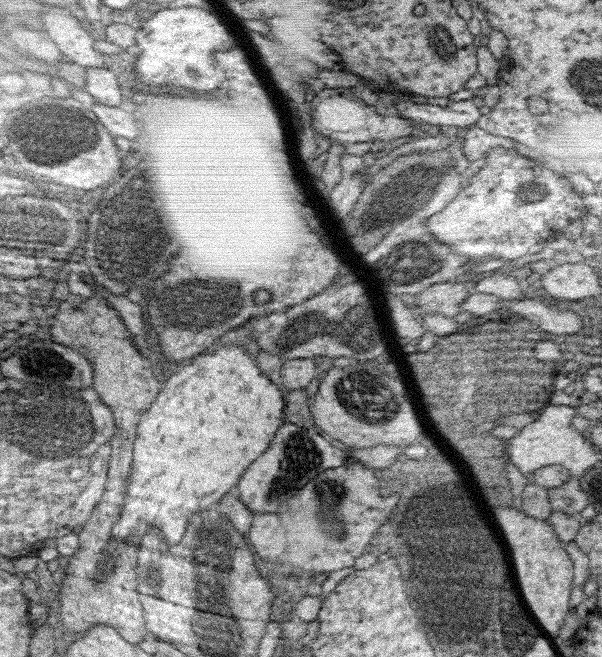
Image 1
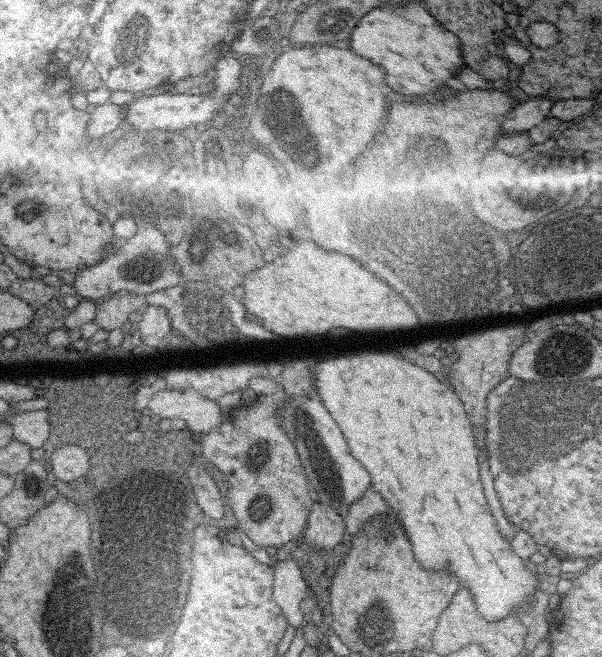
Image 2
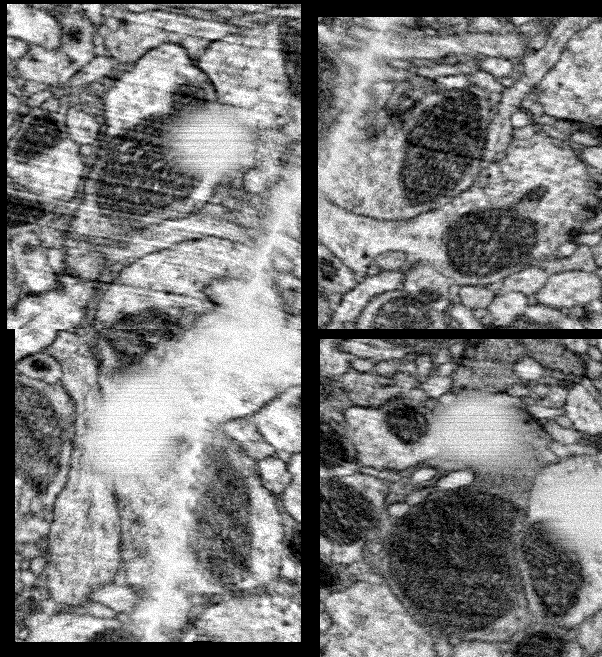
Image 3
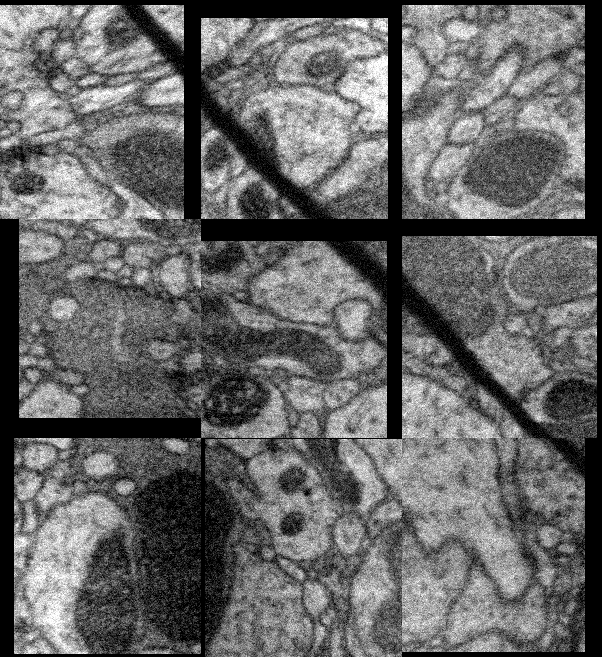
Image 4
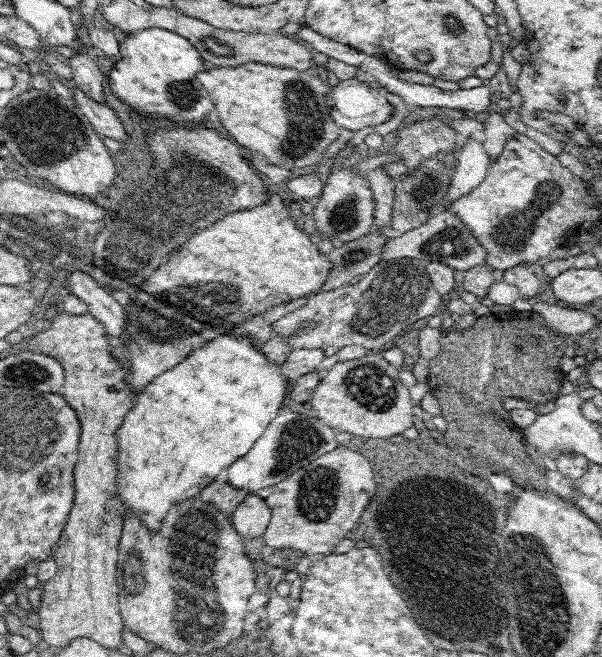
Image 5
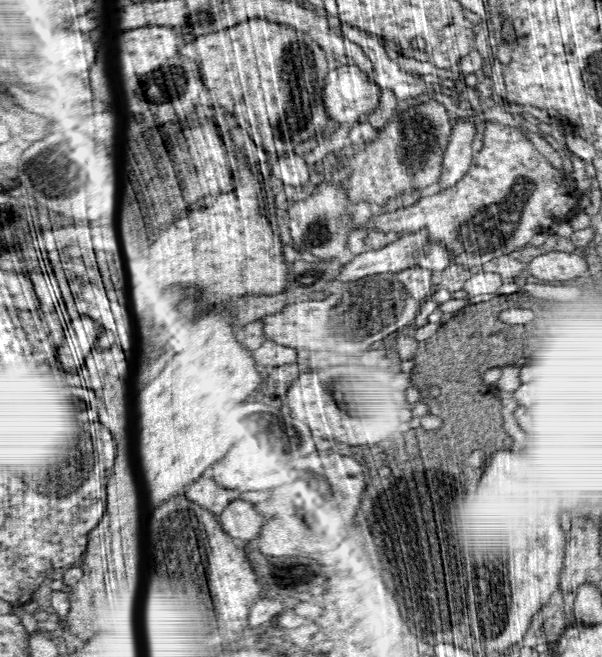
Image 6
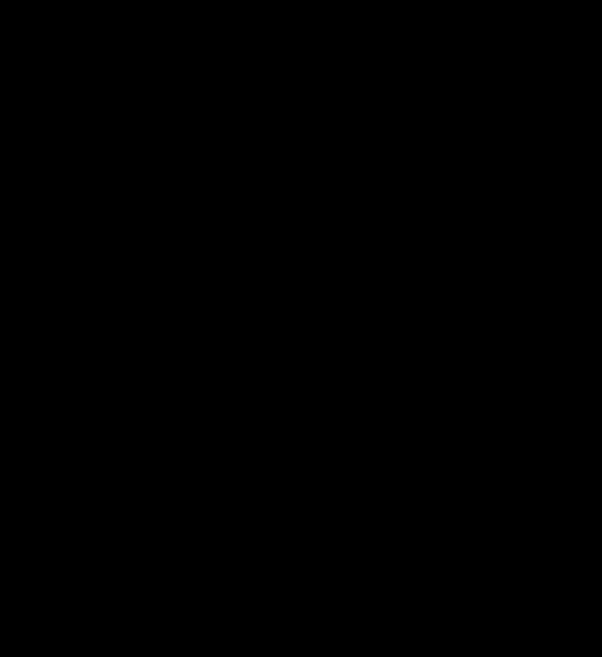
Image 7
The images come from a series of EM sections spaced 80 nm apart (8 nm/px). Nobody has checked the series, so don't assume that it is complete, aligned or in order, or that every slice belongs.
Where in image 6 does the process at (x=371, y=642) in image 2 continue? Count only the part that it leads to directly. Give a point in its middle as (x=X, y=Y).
(x=175, y=581)

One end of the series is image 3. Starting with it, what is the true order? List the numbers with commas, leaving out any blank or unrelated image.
3, 6, 5, 1, 4, 2

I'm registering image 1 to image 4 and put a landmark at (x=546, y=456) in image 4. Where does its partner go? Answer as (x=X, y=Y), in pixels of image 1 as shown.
(x=84, y=470)

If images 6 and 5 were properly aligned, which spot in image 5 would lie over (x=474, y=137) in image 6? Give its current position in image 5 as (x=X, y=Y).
(x=489, y=141)

